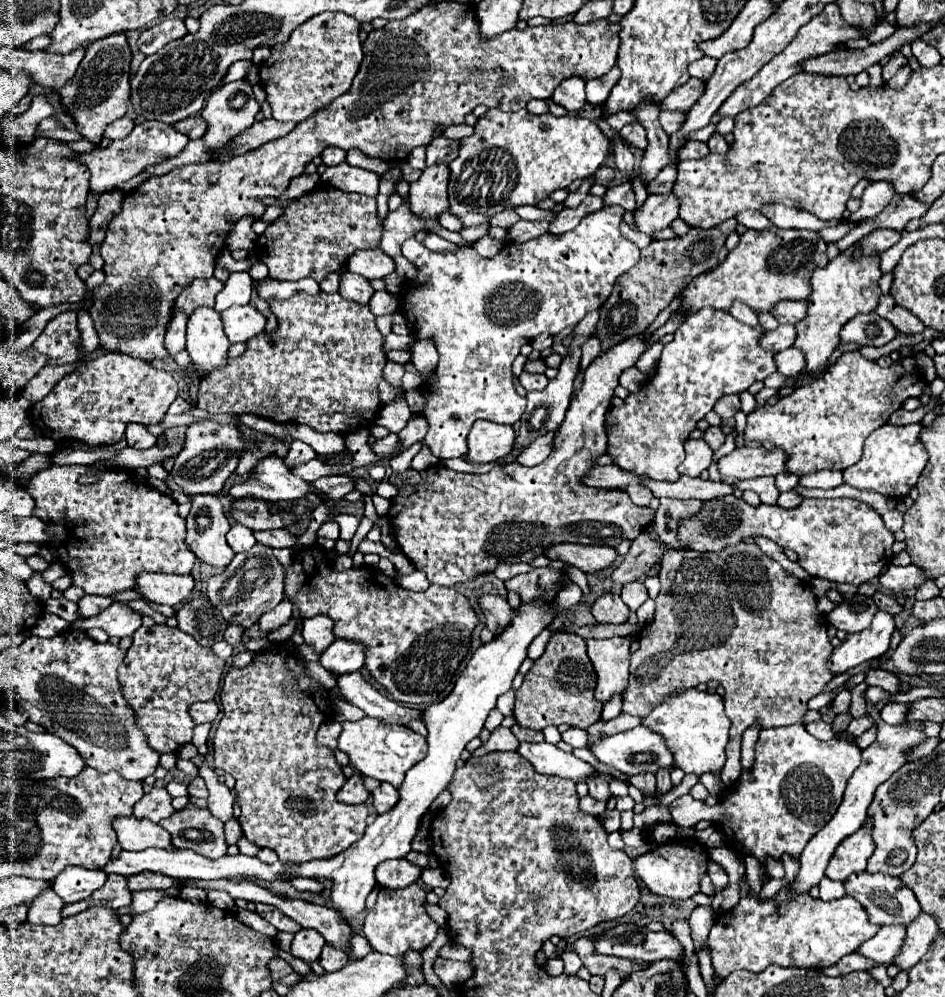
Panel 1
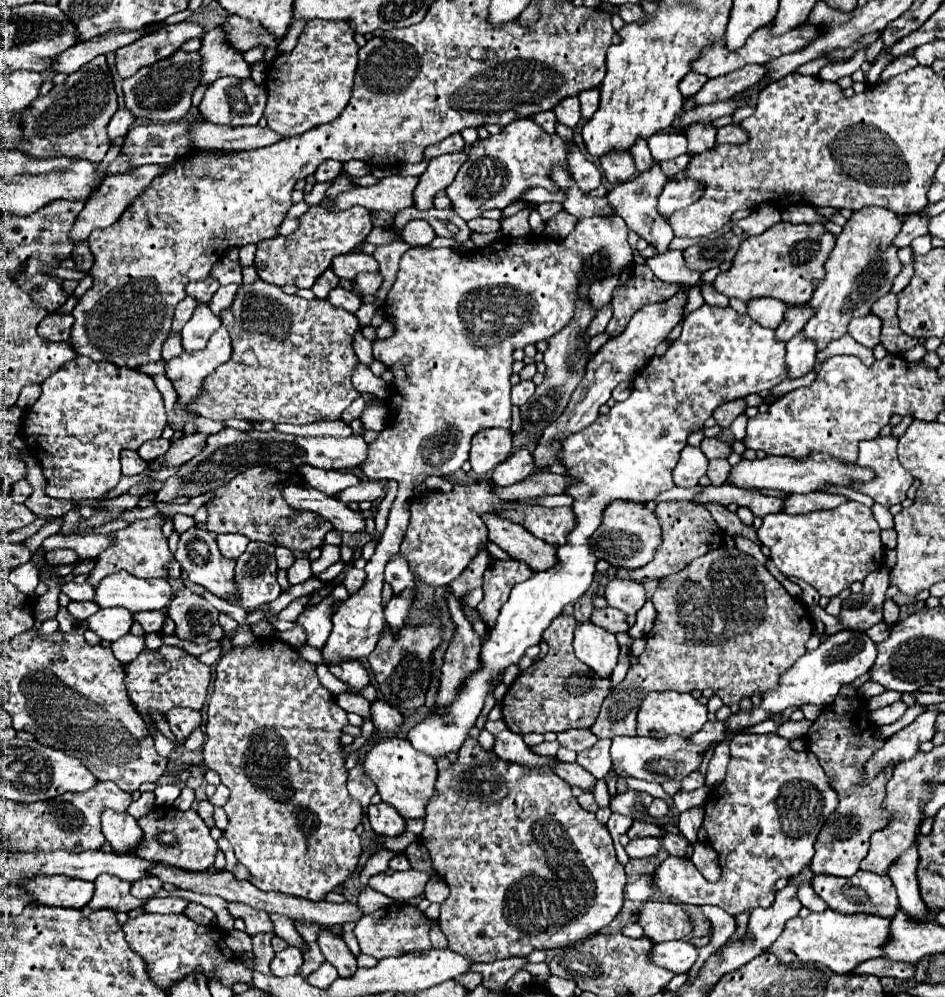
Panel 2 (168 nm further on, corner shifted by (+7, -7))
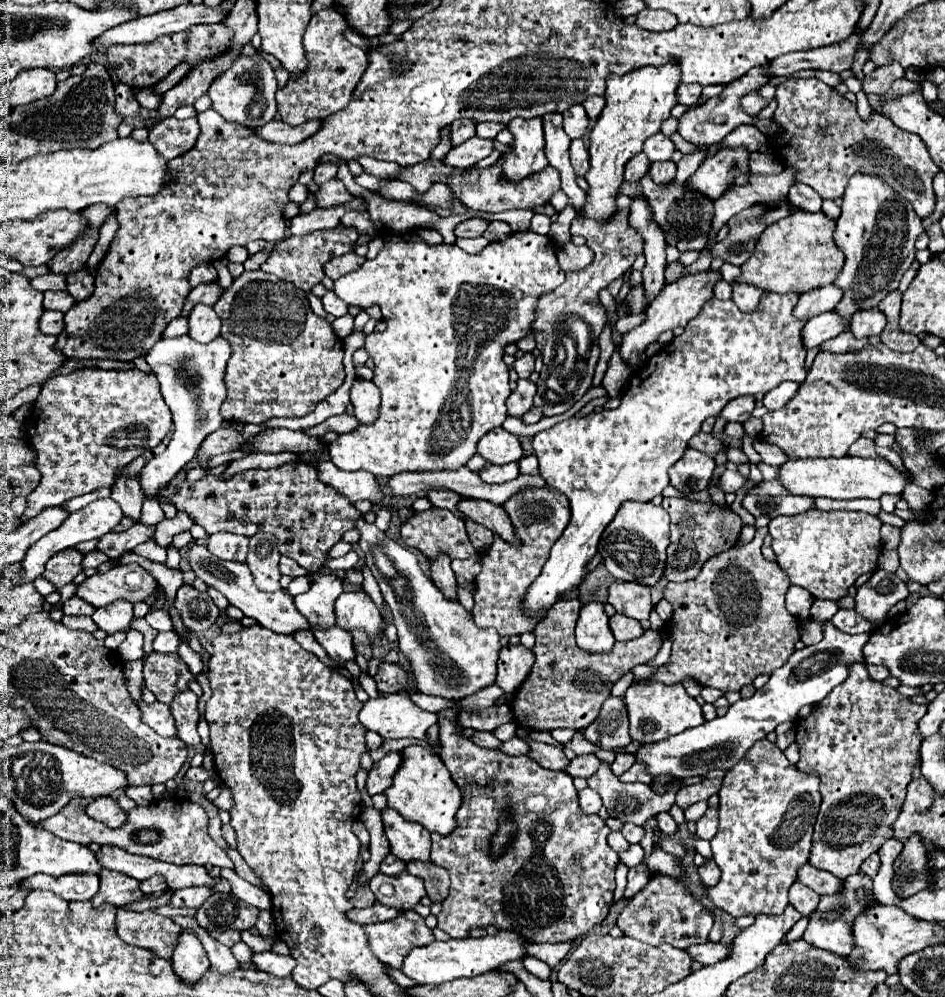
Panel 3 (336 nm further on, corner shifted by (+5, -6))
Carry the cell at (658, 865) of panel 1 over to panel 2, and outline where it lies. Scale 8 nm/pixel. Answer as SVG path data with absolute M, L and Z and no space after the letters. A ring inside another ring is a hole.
M738 733L730 741L730 755L732 761L728 765L726 779L712 789L706 801L706 815L702 827L708 833L710 845L718 851L722 877L716 883L706 881L696 865L690 859L668 855L650 875L652 887L660 891L664 897L676 903L688 905L718 905L730 915L738 915L746 909L754 907L770 907L776 887L774 883L780 877L792 877L810 863L814 855L816 835L828 821L828 817L838 807L838 795L832 787L832 779L822 769L820 761L812 751L796 751L790 745L790 739L780 737L778 733L764 733L764 735L746 735Z

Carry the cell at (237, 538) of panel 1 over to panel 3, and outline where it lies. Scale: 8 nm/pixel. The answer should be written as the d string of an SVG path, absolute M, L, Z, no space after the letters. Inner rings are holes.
M216 532L208 536L206 548L222 558L222 560L230 560L230 562L246 562L246 554L248 554L248 538L246 536L238 536L232 532Z

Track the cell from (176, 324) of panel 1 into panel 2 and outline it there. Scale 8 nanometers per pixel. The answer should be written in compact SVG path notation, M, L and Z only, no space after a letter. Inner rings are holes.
M186 297L186 299L182 299L182 301L178 303L178 307L176 307L176 313L174 313L172 333L180 333L180 331L182 331L184 323L186 323L186 321L192 317L192 311L194 311L194 307L196 307L196 301L194 301L192 297Z

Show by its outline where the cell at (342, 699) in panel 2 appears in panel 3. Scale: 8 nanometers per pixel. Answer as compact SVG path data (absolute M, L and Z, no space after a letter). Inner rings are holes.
M408 696L369 699L359 712L359 720L366 730L374 730L382 738L416 738L436 750L440 748L440 742L432 742L426 736L428 728L438 722L438 716L422 710Z

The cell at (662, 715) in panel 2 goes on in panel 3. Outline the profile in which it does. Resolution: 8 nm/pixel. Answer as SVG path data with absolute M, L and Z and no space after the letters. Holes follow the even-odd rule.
M644 680L644 682L630 684L622 698L624 698L626 710L628 710L630 736L632 736L632 740L638 740L638 742L648 742L648 744L660 742L664 738L668 738L670 734L684 732L688 728L704 724L698 702L692 696L688 696L688 692L684 690L682 684L664 684L658 680L654 680L654 682Z

